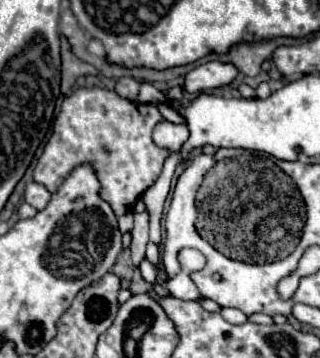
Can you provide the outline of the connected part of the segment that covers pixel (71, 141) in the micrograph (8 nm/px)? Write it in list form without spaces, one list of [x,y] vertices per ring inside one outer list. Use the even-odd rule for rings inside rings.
[[[102,88],[76,90],[64,100],[56,116],[52,136],[38,158],[34,182],[56,194],[70,170],[90,166],[100,182],[100,198],[110,204],[116,216],[122,216],[158,180],[162,164],[170,156],[170,150],[156,146],[152,140],[152,130],[162,120],[156,104],[138,104]]]

